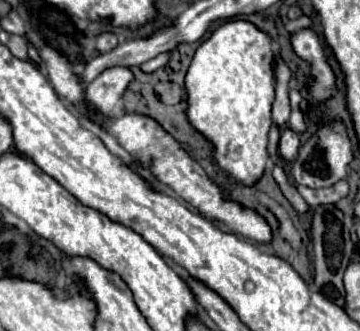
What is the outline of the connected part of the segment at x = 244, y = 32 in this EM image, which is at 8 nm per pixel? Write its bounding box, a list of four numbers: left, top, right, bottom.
[185,20,275,186]

